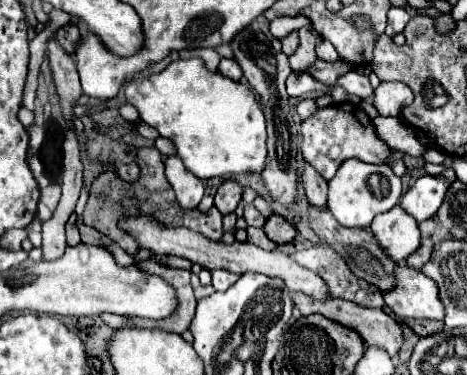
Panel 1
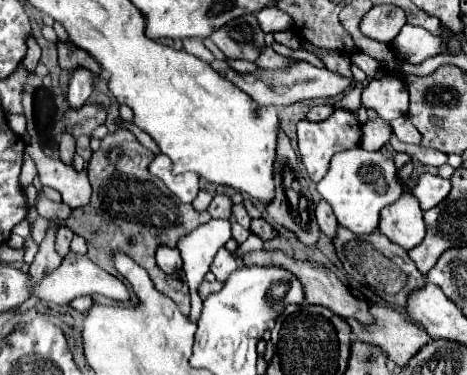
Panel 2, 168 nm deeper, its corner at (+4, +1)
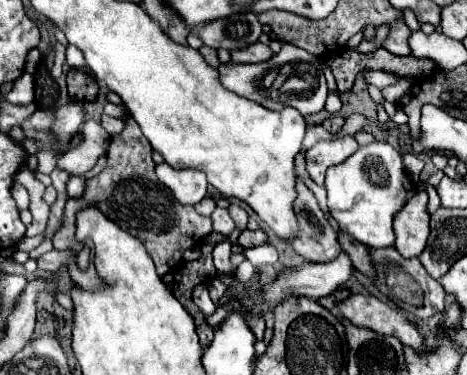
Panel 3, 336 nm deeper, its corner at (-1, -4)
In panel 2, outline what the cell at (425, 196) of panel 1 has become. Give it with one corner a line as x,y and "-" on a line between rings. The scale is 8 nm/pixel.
424,173
416,181
416,185
412,189
408,189
408,191
420,201
422,211
428,211
434,205
438,205
450,193
450,181
448,179
442,179
438,175

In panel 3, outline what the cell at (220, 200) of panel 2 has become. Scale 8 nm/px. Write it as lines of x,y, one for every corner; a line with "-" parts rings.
215,208
215,212
211,214
211,220
213,220
213,230
221,236
229,236
235,230
235,224
225,208

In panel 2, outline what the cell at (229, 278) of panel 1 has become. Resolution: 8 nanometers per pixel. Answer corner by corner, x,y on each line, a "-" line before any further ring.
224,247
216,253
216,257
210,265
210,271
216,275
216,281
220,281
220,283
224,283
230,277
230,273
236,269
238,269
238,263
236,263
234,255
230,251
226,251

